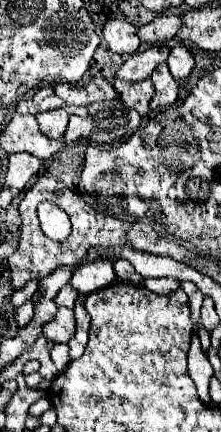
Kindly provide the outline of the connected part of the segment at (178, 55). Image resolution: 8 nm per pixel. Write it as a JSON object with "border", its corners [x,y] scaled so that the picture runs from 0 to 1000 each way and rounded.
{"border":[[[810,102],[810,106],[792,106],[774,116],[774,125],[756,134],[756,148],[765,148],[774,171],[801,185],[828,185],[828,181],[846,181],[873,167],[873,157],[882,157],[882,130],[873,130],[873,120],[864,120],[855,106]]]}

